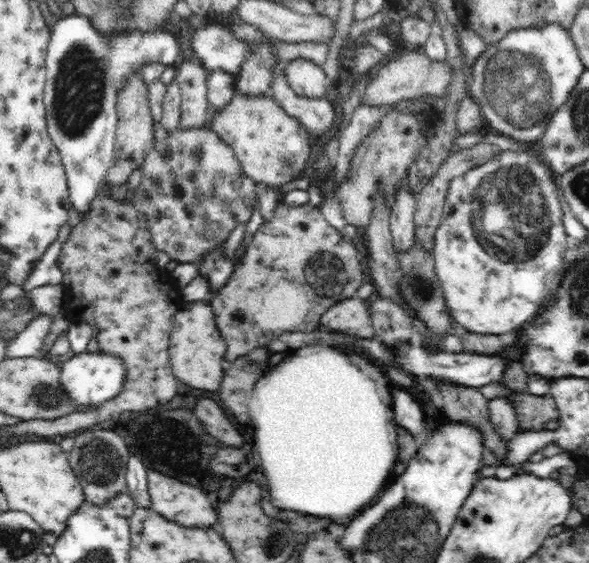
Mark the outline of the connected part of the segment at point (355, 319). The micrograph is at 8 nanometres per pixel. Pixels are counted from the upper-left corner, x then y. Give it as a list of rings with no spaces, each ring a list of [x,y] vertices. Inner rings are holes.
[[[351,297],[325,311],[320,322],[329,332],[373,339],[375,334],[368,308],[368,302]]]

